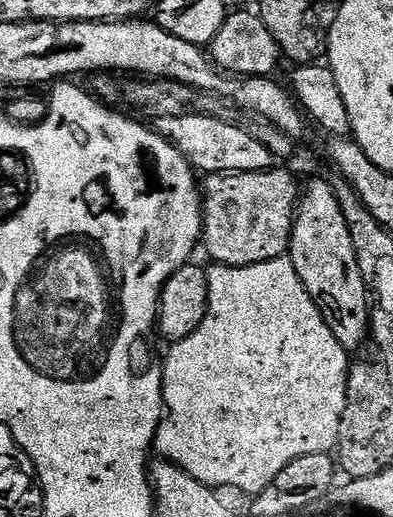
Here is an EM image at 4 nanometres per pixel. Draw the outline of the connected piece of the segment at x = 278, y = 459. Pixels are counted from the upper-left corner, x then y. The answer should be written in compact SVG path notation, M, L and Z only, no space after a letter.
M289 257L273 258L270 262L261 262L260 264L252 264L251 266L219 266L211 265L208 270L208 312L204 316L204 320L200 324L200 328L196 328L196 332L192 332L192 336L188 336L183 342L173 343L169 347L166 358L162 362L162 405L164 407L164 424L158 427L158 436L156 439L156 450L158 450L163 459L167 462L175 462L184 472L188 472L196 480L200 480L205 486L211 488L219 488L218 486L231 486L234 490L243 490L249 496L256 496L260 492L264 492L264 488L268 488L268 484L272 484L272 480L276 480L276 476L280 476L283 468L288 468L288 464L292 464L292 460L296 460L300 456L308 456L309 454L330 454L337 447L338 437L340 436L340 420L344 416L344 400L346 399L346 379L348 377L348 352L340 344L340 340L336 340L336 336L332 336L332 328L328 328L328 324L324 320L324 316L316 308L316 304L312 300L312 296L308 296L308 292L304 288L304 284L300 280L300 276L296 272L296 268L290 262Z

